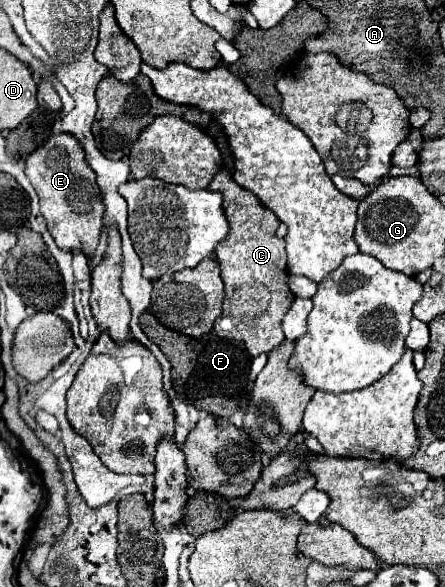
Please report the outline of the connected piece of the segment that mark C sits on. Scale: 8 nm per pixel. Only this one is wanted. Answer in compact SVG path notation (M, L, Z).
M226 169L216 173L208 189L224 195L224 211L230 221L230 235L216 247L216 259L222 267L226 297L224 311L216 319L214 329L222 339L246 343L248 353L256 357L260 353L268 353L286 339L282 331L282 319L296 299L286 283L285 241L276 237L280 221L276 219L274 211L264 207L260 199L252 195L252 191L240 187Z

